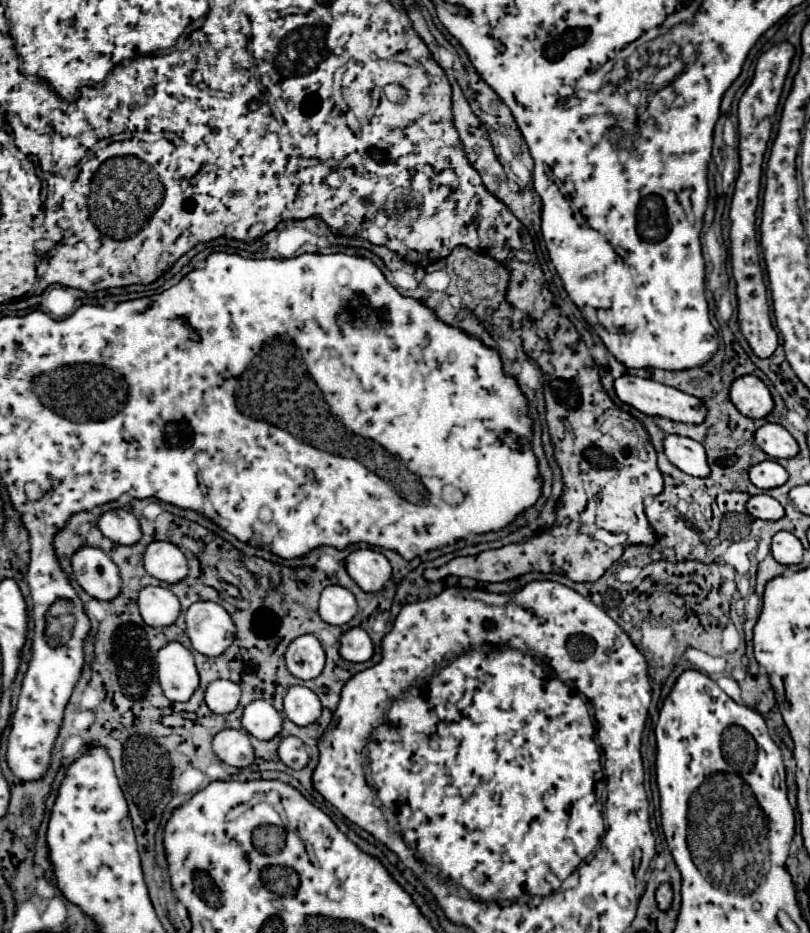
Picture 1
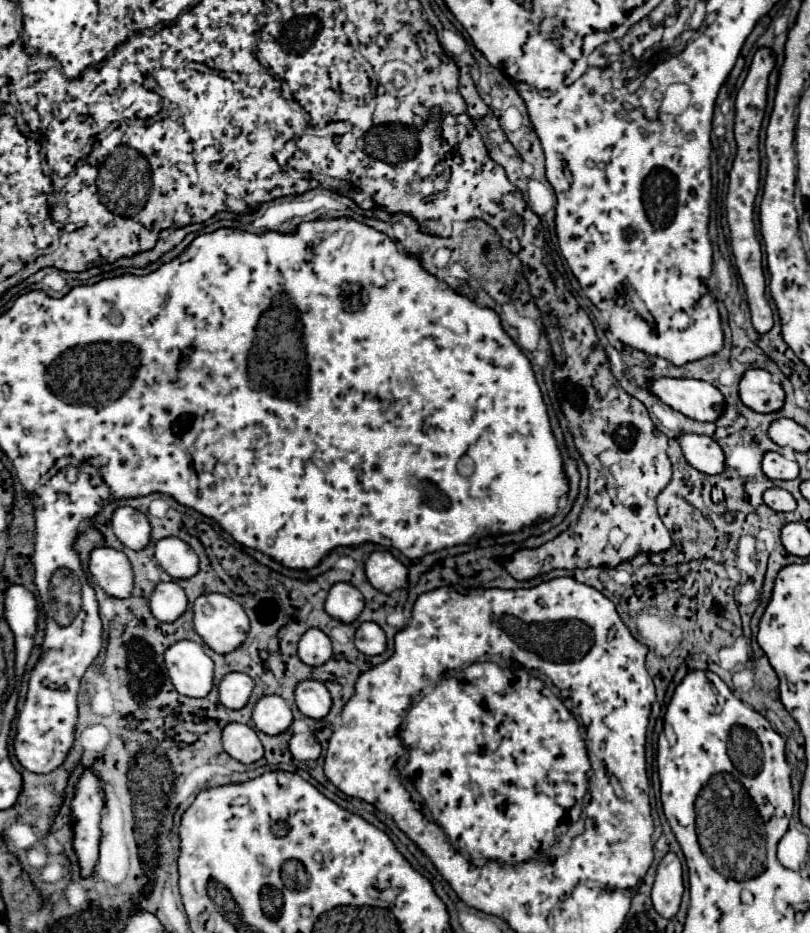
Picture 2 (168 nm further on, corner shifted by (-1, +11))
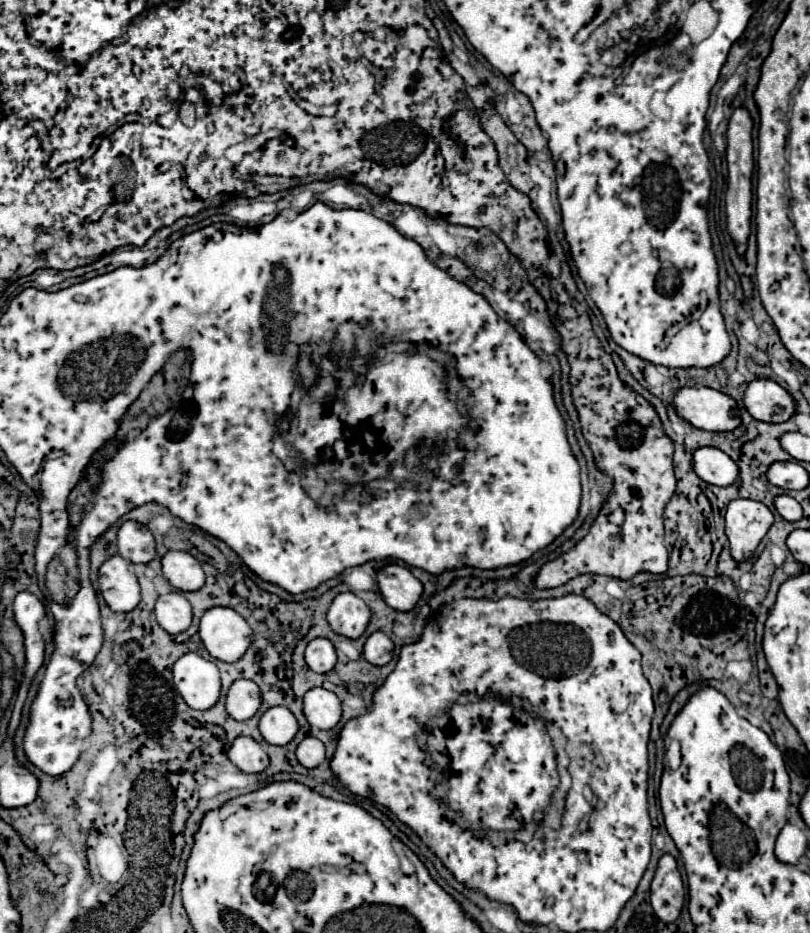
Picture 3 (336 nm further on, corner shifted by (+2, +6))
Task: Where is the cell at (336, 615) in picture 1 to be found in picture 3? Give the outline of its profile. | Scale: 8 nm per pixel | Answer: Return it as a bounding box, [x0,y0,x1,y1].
[327,593,369,639]

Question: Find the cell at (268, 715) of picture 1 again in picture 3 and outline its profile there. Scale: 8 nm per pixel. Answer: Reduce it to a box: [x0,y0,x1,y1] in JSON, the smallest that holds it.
[259,707,297,745]

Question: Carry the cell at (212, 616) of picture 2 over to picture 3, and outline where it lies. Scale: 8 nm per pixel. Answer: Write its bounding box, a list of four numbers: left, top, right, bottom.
[199,607,251,663]

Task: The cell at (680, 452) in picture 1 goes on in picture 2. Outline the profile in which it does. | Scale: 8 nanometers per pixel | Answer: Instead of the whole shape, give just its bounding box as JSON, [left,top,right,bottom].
[680,434,724,474]

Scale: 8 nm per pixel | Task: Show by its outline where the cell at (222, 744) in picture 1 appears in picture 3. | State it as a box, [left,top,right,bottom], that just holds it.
[227,737,269,773]

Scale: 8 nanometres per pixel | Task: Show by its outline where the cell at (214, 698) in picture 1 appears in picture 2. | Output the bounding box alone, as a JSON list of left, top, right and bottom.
[218,672,254,710]

